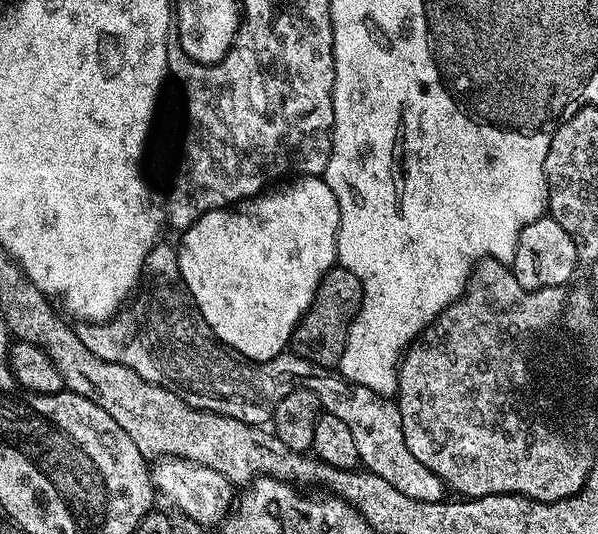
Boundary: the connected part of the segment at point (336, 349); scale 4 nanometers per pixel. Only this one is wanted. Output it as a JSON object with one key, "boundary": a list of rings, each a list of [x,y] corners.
{"boundary":[[[333,266],[322,278],[310,306],[292,331],[291,351],[301,361],[309,360],[320,368],[335,369],[346,350],[348,331],[352,325],[352,319],[356,317],[356,311],[360,309],[363,297],[362,282],[358,282],[358,278],[350,274],[350,270]]]}

